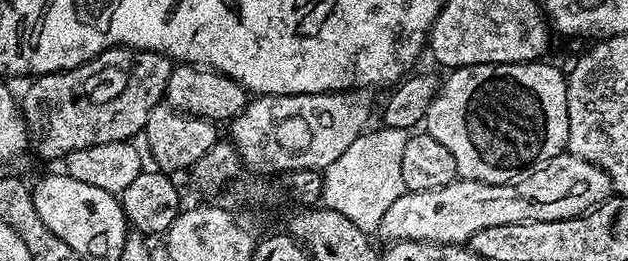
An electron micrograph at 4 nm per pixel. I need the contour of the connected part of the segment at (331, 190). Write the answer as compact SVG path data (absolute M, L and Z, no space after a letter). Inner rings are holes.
M386 126L379 128L366 129L323 171L320 201L324 209L339 212L339 216L347 216L347 220L351 220L355 228L366 232L376 231L381 225L384 213L407 192L401 176L401 160L409 137L408 131Z

